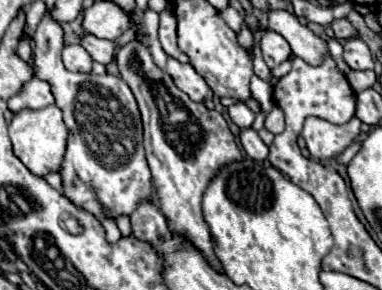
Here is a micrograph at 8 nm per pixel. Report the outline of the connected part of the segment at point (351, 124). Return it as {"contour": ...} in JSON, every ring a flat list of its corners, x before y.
{"contour":[[352,116,346,124,332,124,320,118,306,118,302,136,316,160,330,160,344,152,360,134,360,120]]}

